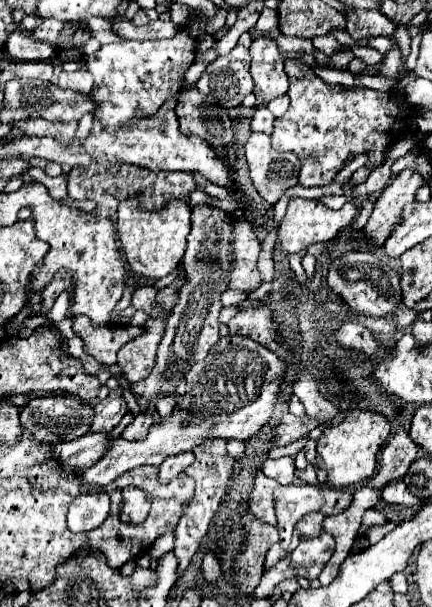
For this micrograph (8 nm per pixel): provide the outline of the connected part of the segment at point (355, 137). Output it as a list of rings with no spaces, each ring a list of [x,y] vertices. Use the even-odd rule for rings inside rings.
[[[287,59],[285,61],[285,73],[289,77],[289,111],[281,117],[275,119],[275,131],[271,135],[273,147],[277,151],[291,151],[299,157],[301,161],[301,171],[299,171],[299,185],[301,187],[323,187],[333,183],[335,175],[345,167],[349,159],[355,159],[357,155],[367,155],[367,169],[373,171],[375,167],[383,165],[387,157],[387,147],[397,139],[403,129],[407,129],[409,123],[409,105],[403,99],[403,95],[395,89],[389,93],[373,91],[367,87],[345,87],[345,85],[329,85],[321,77],[315,75],[315,71],[305,65],[303,61],[297,59]]]

